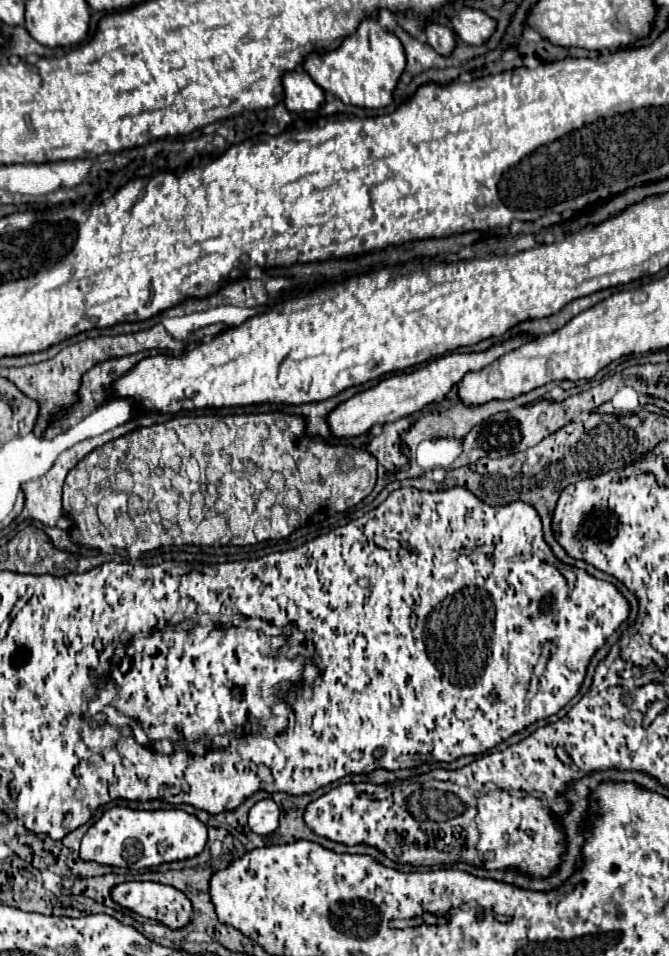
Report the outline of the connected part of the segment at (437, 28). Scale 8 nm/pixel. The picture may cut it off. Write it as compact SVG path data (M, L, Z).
M425 22L425 36L427 36L427 42L435 48L435 52L445 56L451 54L457 40L449 26L443 26L437 22Z

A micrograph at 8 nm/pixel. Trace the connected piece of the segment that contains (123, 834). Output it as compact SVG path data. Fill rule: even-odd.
M115 806L85 832L81 840L81 860L127 870L153 868L165 862L179 862L193 858L205 850L207 828L195 816L183 810L157 810L143 812Z

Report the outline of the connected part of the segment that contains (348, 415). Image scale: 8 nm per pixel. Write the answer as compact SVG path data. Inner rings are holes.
M523 336L517 338L509 338L505 342L499 342L495 346L491 346L487 352L475 352L475 354L447 354L441 356L437 360L431 360L427 366L409 372L409 374L397 374L397 376L389 376L383 378L379 384L357 392L355 396L351 396L349 400L341 402L339 406L335 406L329 414L327 414L327 424L329 424L329 432L333 438L353 438L353 436L361 436L367 434L375 424L387 424L387 422L395 422L407 414L413 414L417 410L421 410L423 406L431 404L431 402L439 402L445 398L445 394L451 390L451 386L455 386L457 382L461 382L463 374L469 370L481 370L483 366L487 366L489 362L497 360L499 356L503 356L505 352L515 350L517 346L521 346L525 342Z

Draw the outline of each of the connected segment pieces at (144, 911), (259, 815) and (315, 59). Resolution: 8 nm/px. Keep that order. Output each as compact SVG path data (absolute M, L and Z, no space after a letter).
M123 882L111 890L111 896L123 908L173 930L185 928L191 922L193 906L189 898L173 886L159 882Z
M261 800L249 810L249 828L255 834L267 836L279 826L279 808L273 800Z
M367 16L361 20L359 28L349 34L343 44L325 54L307 54L303 70L313 78L317 86L331 92L345 104L359 108L381 108L391 104L393 88L405 68L405 52L399 38L393 32L381 28L377 18Z

